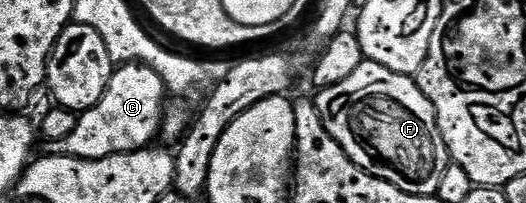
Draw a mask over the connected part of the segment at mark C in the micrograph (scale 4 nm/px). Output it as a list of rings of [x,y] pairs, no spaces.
[[[127,62],[119,65],[110,78],[110,86],[106,94],[90,110],[83,110],[78,114],[78,123],[68,136],[64,136],[60,143],[61,153],[68,158],[87,158],[88,160],[100,160],[113,154],[127,154],[133,150],[144,150],[151,145],[155,137],[159,137],[162,128],[162,119],[165,118],[168,109],[166,102],[168,87],[163,78],[150,66],[143,62]]]

